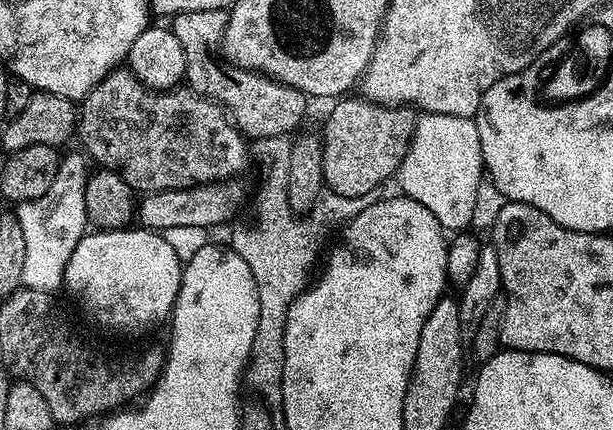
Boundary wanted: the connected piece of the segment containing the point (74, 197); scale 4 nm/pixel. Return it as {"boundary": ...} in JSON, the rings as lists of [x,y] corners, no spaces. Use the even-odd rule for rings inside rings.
{"boundary":[[[78,151],[76,152],[64,155],[60,159],[57,178],[53,178],[53,186],[49,186],[49,190],[45,190],[41,198],[18,205],[19,225],[25,233],[24,288],[58,293],[57,290],[63,288],[65,266],[69,266],[69,254],[73,254],[77,242],[81,242],[81,238],[88,231],[85,186],[89,167],[87,168],[88,161]]]}

